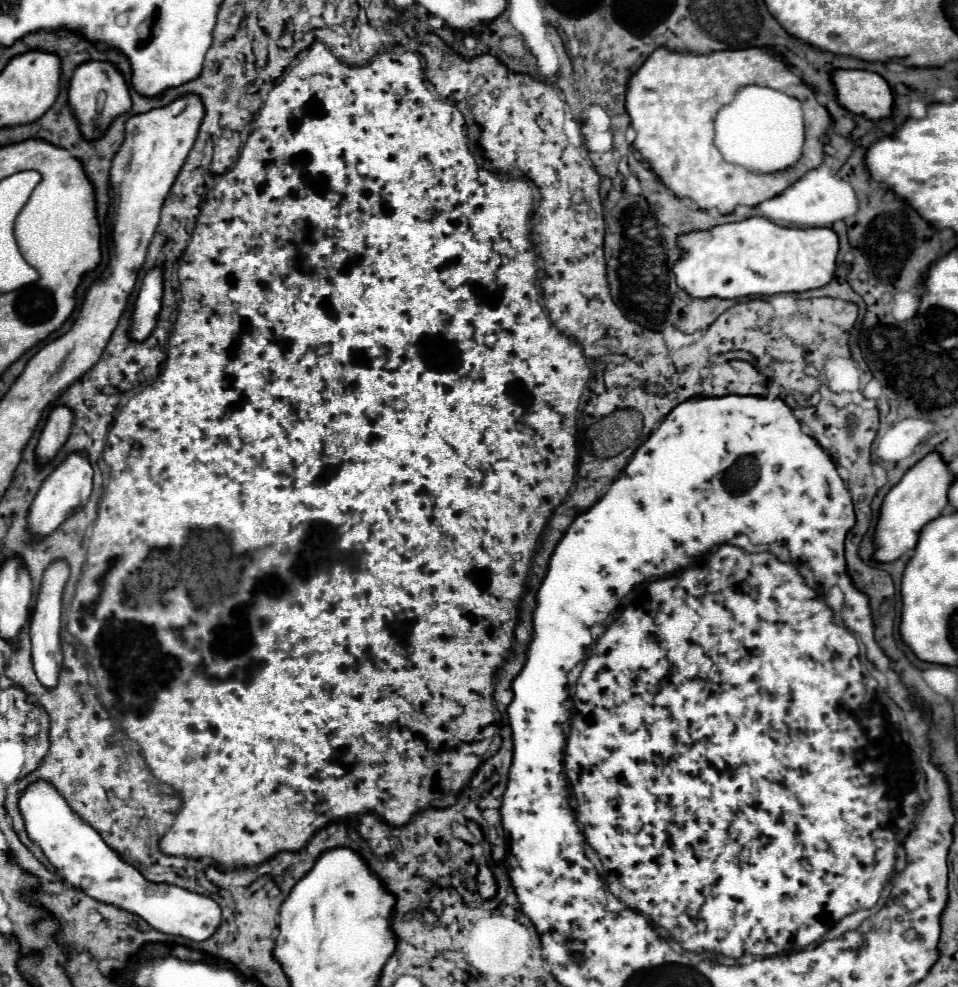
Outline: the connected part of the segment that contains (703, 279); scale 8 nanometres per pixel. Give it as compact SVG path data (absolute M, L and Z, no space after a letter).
M753 216L743 222L715 226L709 232L695 232L679 238L683 248L681 260L673 266L677 284L693 298L745 298L773 296L781 292L805 292L829 284L837 270L839 238L831 228L783 228L763 216Z

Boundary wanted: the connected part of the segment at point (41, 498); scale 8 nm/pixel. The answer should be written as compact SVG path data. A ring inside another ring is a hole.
M73 452L73 454L69 454L47 476L47 480L41 486L41 490L37 492L37 496L35 496L33 504L31 504L29 516L27 516L29 528L37 536L45 536L45 534L57 530L63 520L67 520L77 508L87 504L87 500L91 496L91 490L93 490L93 466L89 462L89 454L87 452Z

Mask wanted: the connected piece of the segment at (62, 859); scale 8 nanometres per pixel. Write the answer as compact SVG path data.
M37 782L29 786L19 800L19 808L29 838L41 846L59 876L87 896L137 914L159 932L195 942L207 940L221 924L221 908L217 902L179 886L149 882L133 864L125 862L89 824L83 822L51 784Z

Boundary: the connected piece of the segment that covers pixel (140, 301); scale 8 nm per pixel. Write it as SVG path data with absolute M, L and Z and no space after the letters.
M153 266L139 288L135 308L129 322L129 338L133 342L143 342L151 336L157 326L163 300L163 266Z

